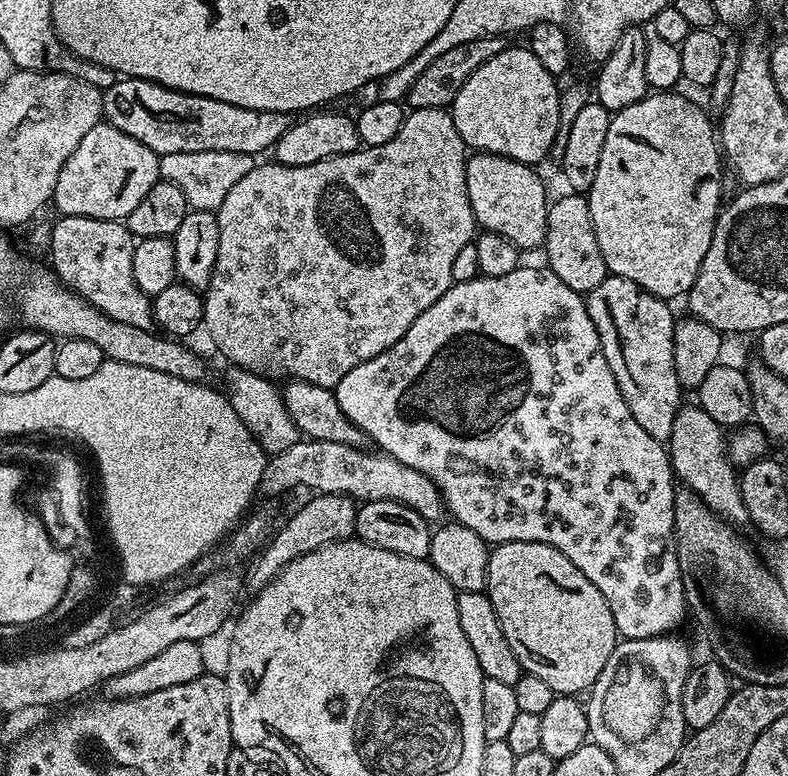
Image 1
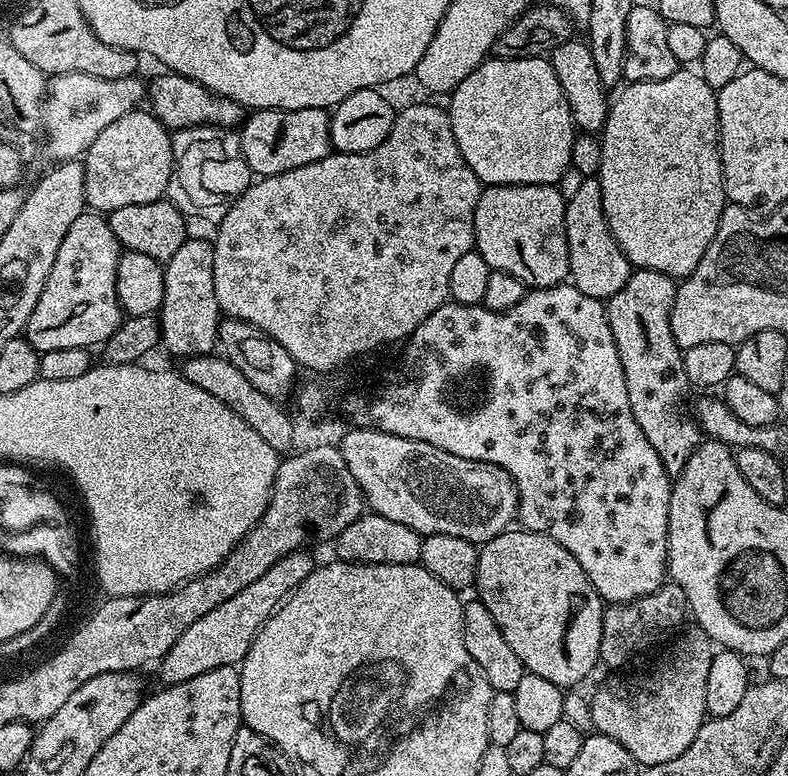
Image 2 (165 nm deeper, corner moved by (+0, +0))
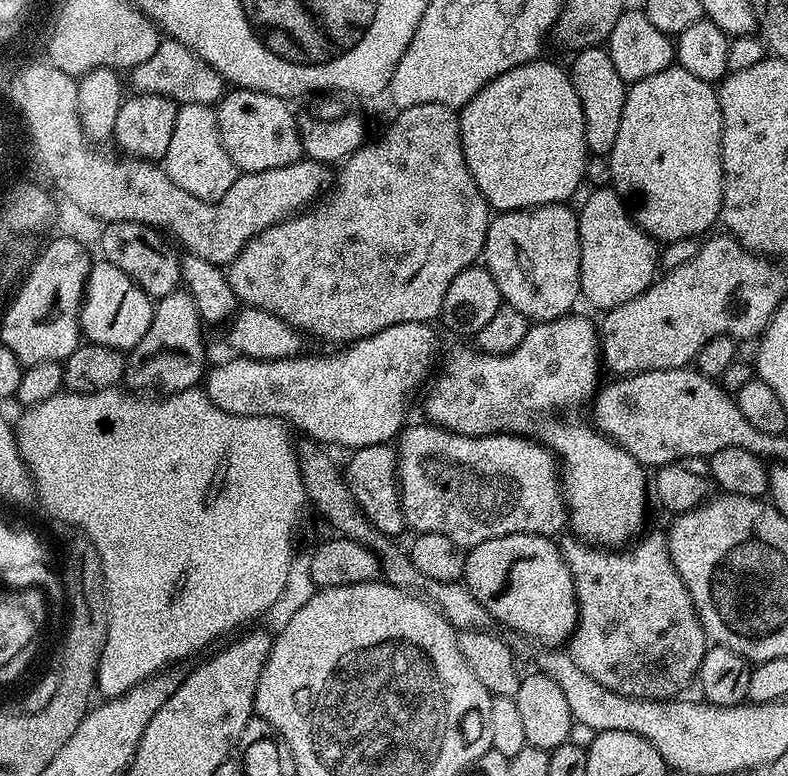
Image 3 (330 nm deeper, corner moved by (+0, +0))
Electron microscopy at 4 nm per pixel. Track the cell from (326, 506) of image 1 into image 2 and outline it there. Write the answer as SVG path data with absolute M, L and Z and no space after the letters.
M301 550L284 556L266 574L255 582L250 582L246 590L238 590L234 598L226 598L222 606L214 606L210 614L198 618L194 626L186 626L182 630L182 638L170 646L170 650L160 661L160 684L181 684L190 678L198 678L198 674L206 674L206 670L218 670L222 666L236 666L246 658L250 646L261 626L269 620L276 610L287 599L289 593L298 587L312 573L314 561L311 551Z

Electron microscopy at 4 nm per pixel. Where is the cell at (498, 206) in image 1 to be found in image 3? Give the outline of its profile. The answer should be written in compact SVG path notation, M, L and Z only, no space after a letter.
M562 203L543 204L537 208L523 208L493 215L488 221L482 264L494 278L503 303L527 316L529 321L557 320L560 316L569 315L575 309L572 307L576 300L581 299L577 213L567 203Z

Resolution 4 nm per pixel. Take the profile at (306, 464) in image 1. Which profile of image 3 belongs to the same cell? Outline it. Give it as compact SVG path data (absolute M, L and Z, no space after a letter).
M423 422L405 427L398 437L396 450L396 478L400 486L400 505L404 515L405 525L413 528L413 533L429 532L430 534L446 534L450 542L462 549L470 549L486 542L490 538L502 538L510 534L534 534L535 536L555 537L568 524L568 509L564 502L562 491L562 476L558 471L558 461L545 445L527 437L515 434L497 434L494 436L463 436L450 432L446 428L438 428L431 422Z

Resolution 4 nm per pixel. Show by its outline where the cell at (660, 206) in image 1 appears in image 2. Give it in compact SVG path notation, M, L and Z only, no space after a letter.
M678 70L674 74L670 74L670 78L662 78L662 82L625 83L620 90L620 97L617 100L615 97L611 101L608 117L604 123L602 135L599 137L602 162L598 179L602 190L602 210L608 223L608 229L622 250L622 254L626 254L628 263L632 265L633 269L658 270L673 278L686 277L694 271L698 262L702 262L702 254L706 254L706 246L710 246L710 242L718 230L718 222L722 218L722 210L726 203L722 162L720 161L720 123L716 109L716 92L696 70Z

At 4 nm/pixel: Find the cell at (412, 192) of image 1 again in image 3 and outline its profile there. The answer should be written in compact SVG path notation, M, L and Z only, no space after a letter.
M423 104L399 109L395 114L397 116L393 118L392 125L376 141L373 139L365 143L364 147L339 165L340 173L337 176L335 173L334 183L327 195L317 200L307 210L262 230L262 234L254 237L232 259L232 263L227 265L226 275L229 284L233 287L234 294L241 305L266 310L282 318L302 334L307 334L309 337L310 335L317 336L320 340L333 340L336 346L347 345L353 340L364 340L368 336L386 330L386 326L398 326L398 322L427 324L439 317L442 310L442 298L446 298L446 290L450 290L450 282L454 282L454 278L458 278L462 270L473 267L484 255L490 209L482 190L478 190L466 166L466 154L462 150L460 117L457 109L448 108L445 104Z

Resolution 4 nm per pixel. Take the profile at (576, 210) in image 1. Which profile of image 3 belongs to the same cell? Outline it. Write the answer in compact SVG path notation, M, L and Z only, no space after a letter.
M611 186L593 187L590 198L578 208L580 235L580 295L599 310L617 308L642 294L658 276L658 244L632 219L619 192Z

